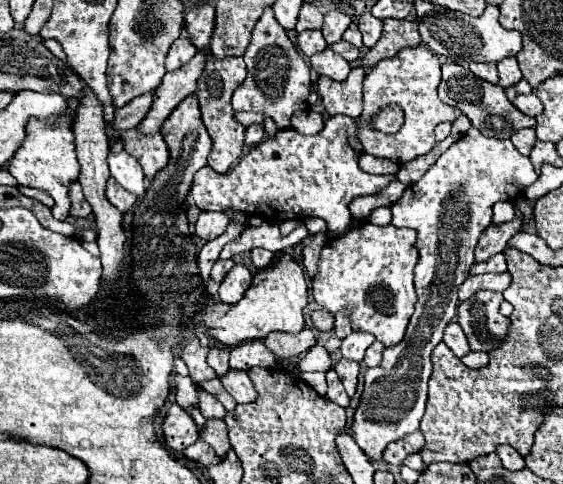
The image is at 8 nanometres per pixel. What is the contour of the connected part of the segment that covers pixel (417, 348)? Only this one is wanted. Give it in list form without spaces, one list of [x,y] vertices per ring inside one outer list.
[[[470,127],[468,133],[458,139],[426,173],[424,177],[406,187],[402,197],[392,205],[392,225],[408,227],[416,231],[416,249],[418,249],[418,263],[414,269],[414,289],[418,295],[414,315],[408,323],[406,335],[400,343],[388,347],[384,351],[384,361],[380,367],[368,369],[364,375],[364,393],[362,401],[354,413],[352,423],[352,437],[360,445],[360,449],[374,461],[382,459],[382,453],[390,441],[396,441],[412,431],[418,429],[420,419],[424,415],[426,397],[428,397],[428,379],[432,375],[432,361],[430,355],[434,347],[442,341],[444,325],[452,321],[458,307],[458,287],[468,277],[468,269],[476,263],[474,249],[480,239],[480,233],[492,223],[492,205],[496,201],[516,199],[528,185],[538,179],[532,163],[528,157],[516,153],[516,147],[510,139],[492,139],[478,133],[478,129]]]

